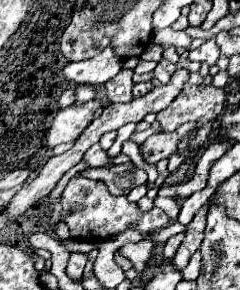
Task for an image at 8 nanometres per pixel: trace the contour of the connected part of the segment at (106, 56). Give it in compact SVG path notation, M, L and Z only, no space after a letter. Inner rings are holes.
M107 47L89 61L67 63L63 67L63 75L67 81L99 87L109 79L113 79L119 73L119 69L121 69L121 59L115 59L113 49Z

